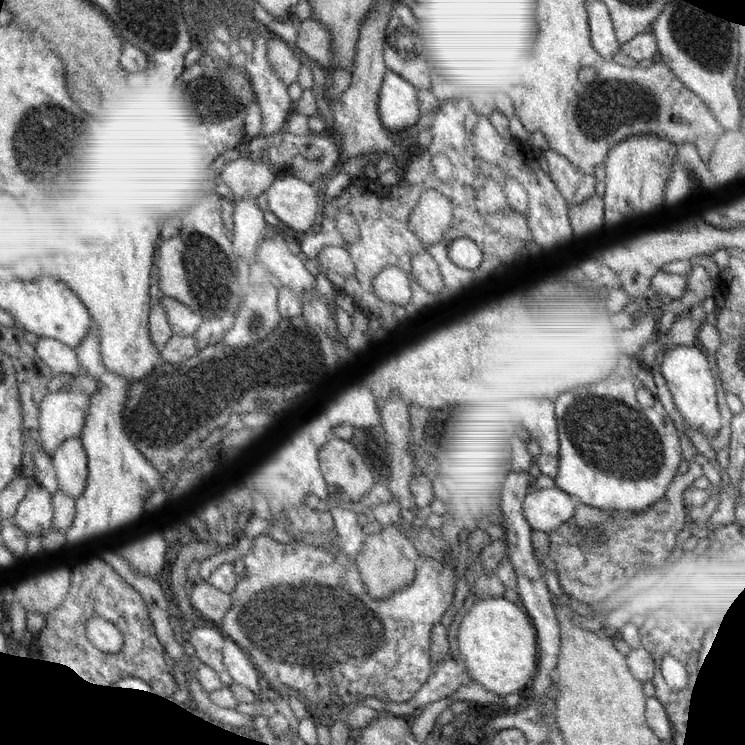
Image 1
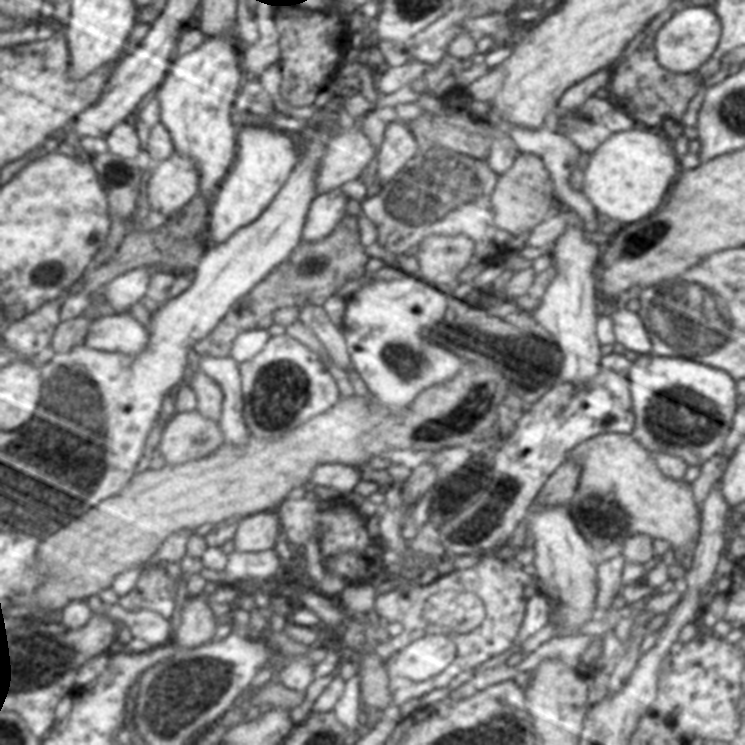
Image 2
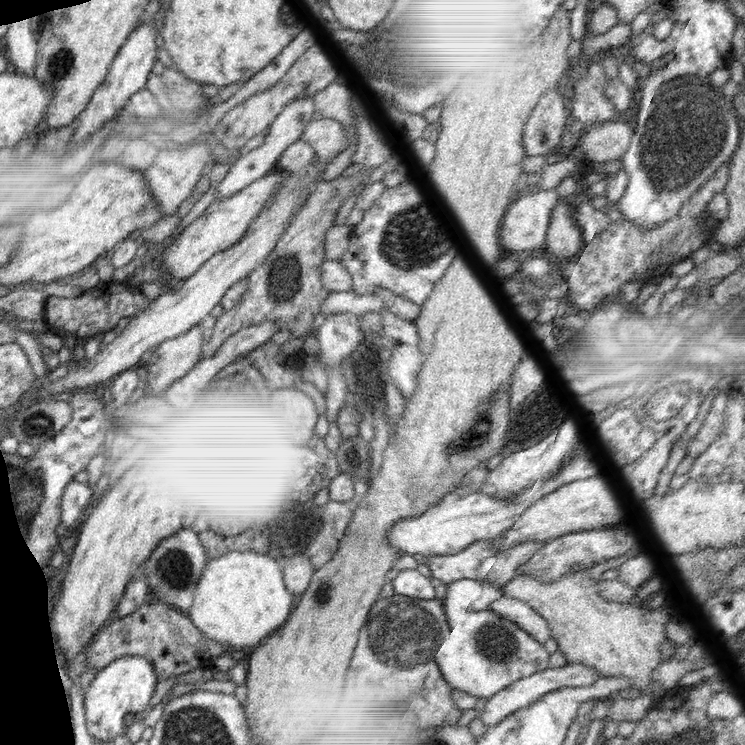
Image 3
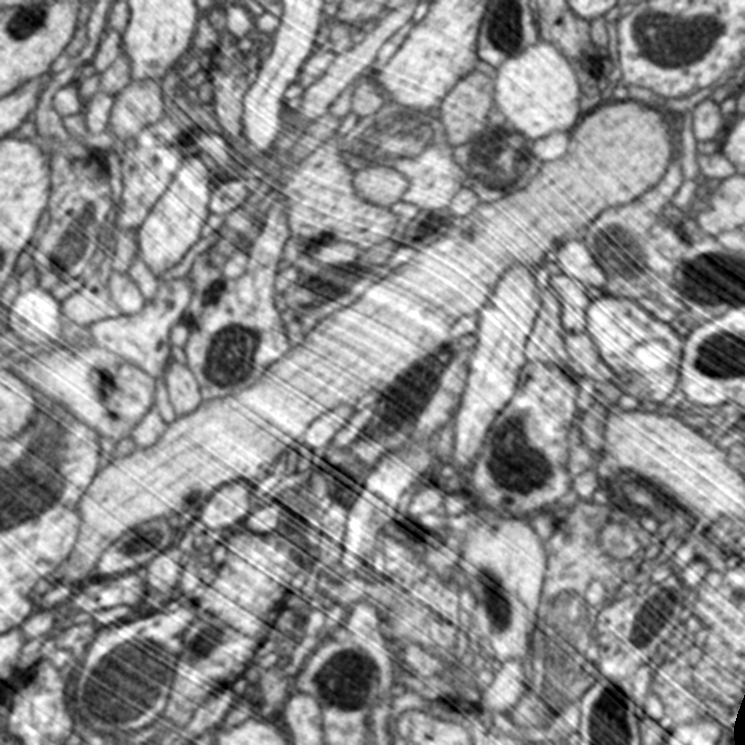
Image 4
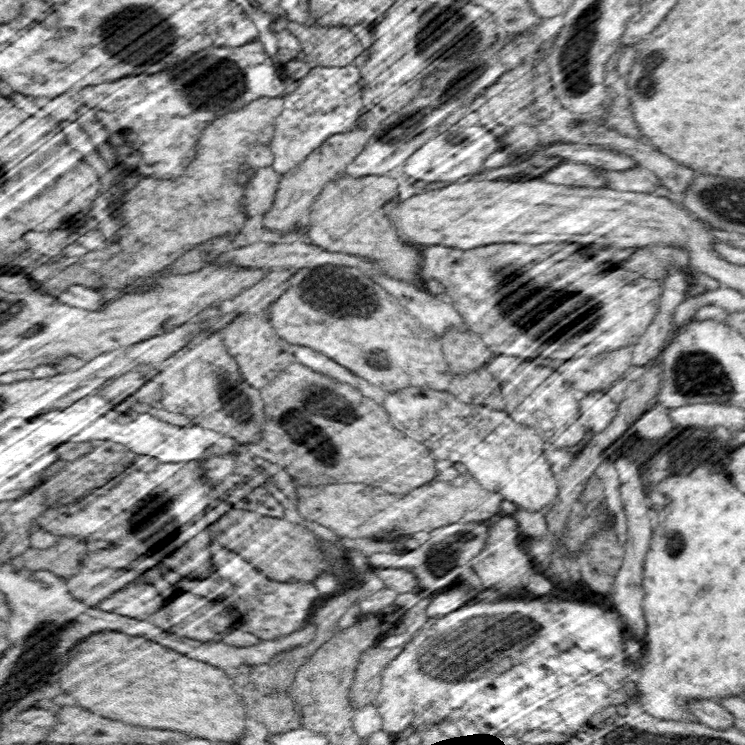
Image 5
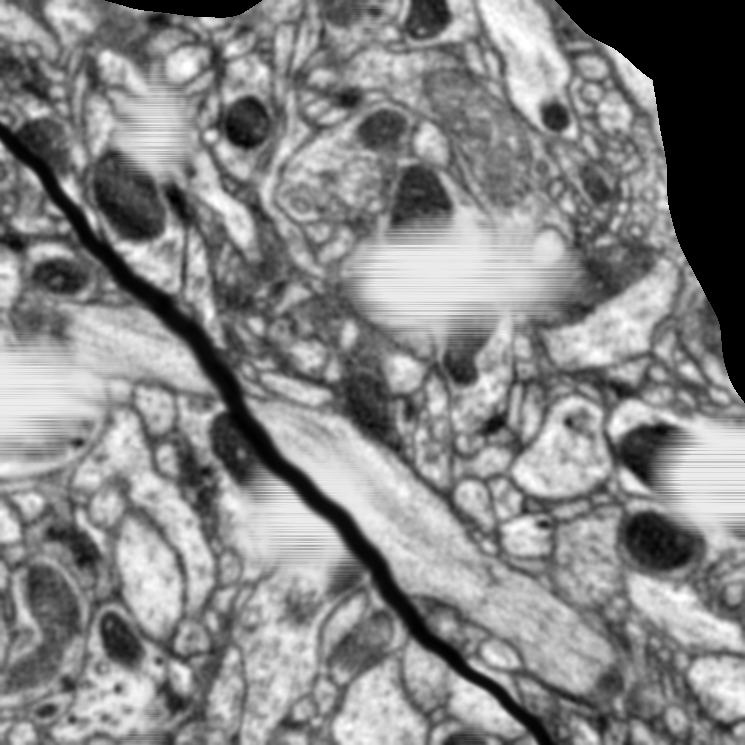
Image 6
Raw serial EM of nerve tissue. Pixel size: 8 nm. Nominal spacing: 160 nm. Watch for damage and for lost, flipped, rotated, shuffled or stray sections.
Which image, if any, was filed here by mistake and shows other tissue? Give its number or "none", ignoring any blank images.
5

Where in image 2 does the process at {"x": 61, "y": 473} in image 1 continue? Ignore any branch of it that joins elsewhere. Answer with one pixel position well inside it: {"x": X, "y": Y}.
{"x": 178, "y": 182}

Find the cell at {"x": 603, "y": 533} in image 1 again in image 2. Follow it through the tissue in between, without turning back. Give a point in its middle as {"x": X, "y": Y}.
{"x": 720, "y": 313}

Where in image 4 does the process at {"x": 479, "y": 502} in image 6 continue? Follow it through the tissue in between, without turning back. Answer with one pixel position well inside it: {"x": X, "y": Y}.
{"x": 546, "y": 345}

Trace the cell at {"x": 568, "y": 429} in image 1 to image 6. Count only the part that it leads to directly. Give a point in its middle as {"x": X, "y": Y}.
{"x": 565, "y": 461}

